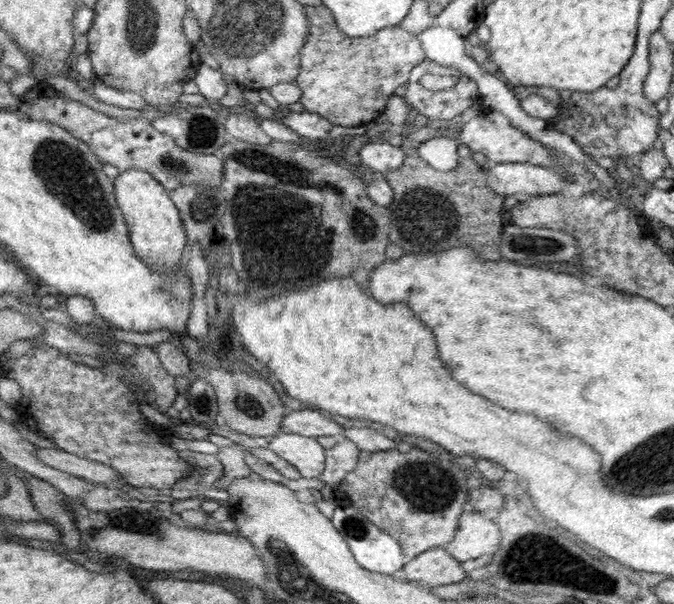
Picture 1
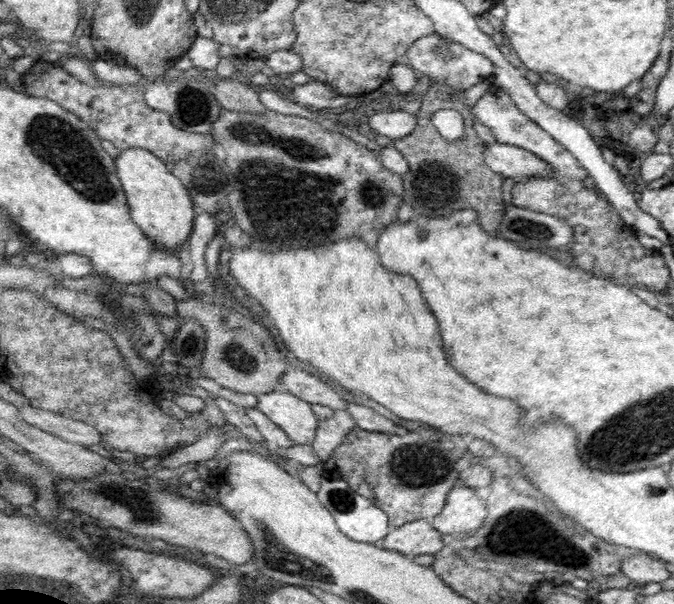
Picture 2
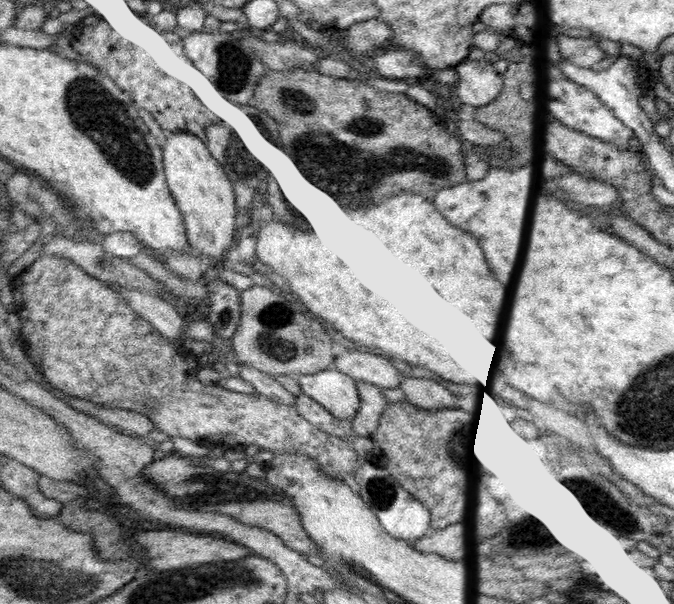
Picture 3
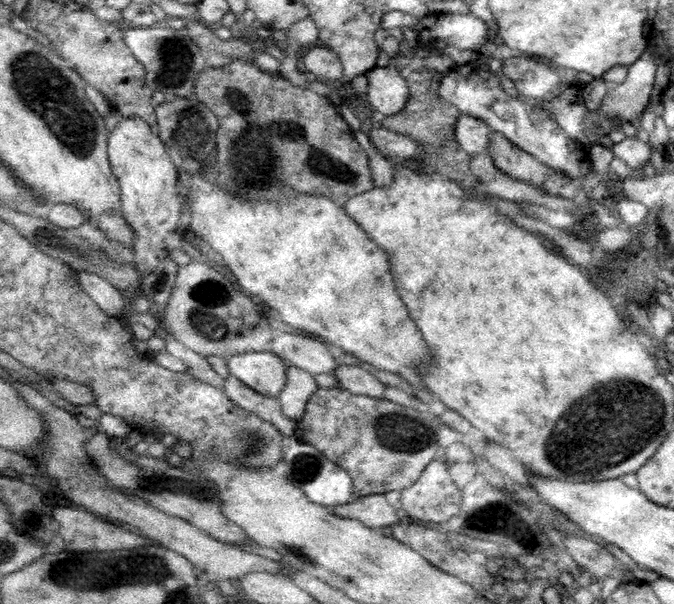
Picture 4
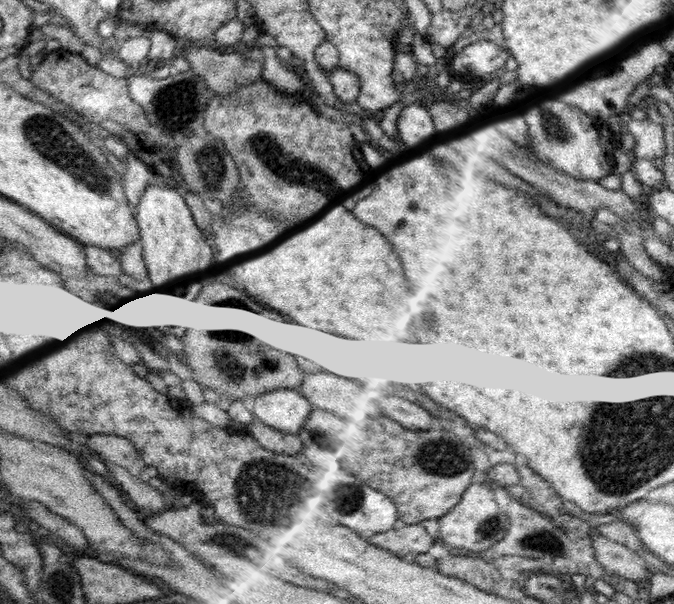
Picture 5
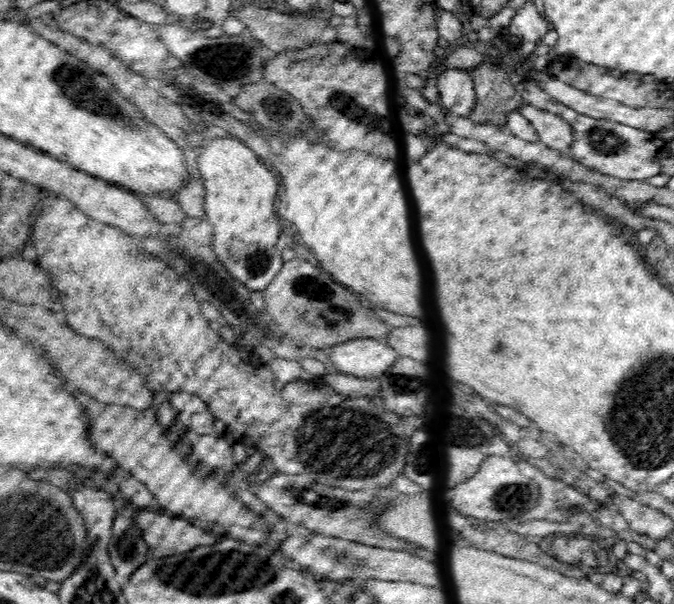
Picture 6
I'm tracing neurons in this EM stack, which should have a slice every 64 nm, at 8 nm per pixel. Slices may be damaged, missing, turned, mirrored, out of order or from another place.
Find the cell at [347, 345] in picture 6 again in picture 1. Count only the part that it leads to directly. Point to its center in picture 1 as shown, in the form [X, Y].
[308, 454]

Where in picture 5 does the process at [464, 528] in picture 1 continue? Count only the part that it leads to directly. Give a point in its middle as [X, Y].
[478, 523]

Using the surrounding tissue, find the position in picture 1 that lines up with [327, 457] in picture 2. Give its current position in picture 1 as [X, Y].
[337, 483]

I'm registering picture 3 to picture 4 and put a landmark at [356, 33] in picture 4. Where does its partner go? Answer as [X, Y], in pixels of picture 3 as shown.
[446, 29]

